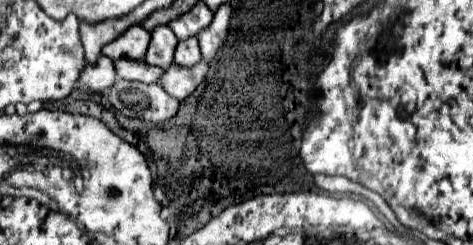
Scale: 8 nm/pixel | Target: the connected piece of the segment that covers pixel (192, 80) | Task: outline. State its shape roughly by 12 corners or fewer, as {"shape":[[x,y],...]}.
{"shape":[[207,62],[195,68],[173,64],[161,86],[177,100],[185,100],[207,76]]}

